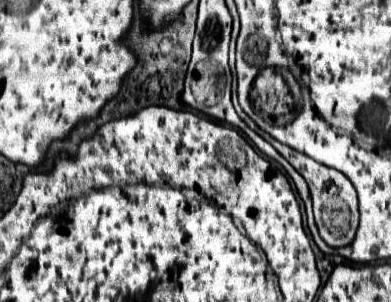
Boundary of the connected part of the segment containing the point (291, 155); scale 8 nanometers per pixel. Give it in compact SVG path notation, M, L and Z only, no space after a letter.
M271 142L271 144L307 180L309 190L311 190L311 198L313 198L313 214L315 214L315 222L317 222L321 238L333 248L351 244L355 238L355 232L357 232L357 224L359 224L357 192L355 192L355 186L351 184L351 180L345 174L341 174L339 170L331 170L329 166L323 166L323 164L315 162L313 158L309 158L297 150L291 150L289 146L285 146L281 142Z

